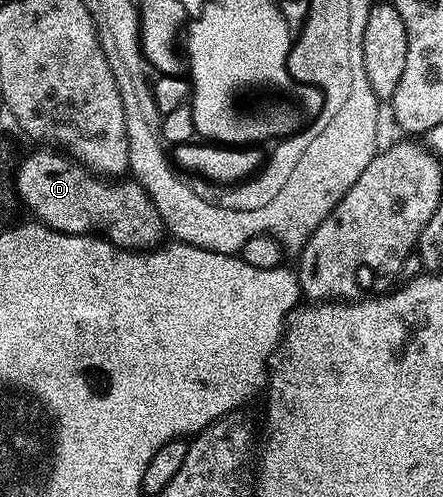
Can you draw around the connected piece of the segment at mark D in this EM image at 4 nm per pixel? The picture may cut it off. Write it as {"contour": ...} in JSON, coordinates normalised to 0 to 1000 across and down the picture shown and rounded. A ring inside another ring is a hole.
{"contour":[[[111,296],[84,302],[88,308],[68,308],[59,318],[47,318],[36,340],[41,366],[41,402],[79,429],[84,443],[113,461],[138,469],[190,469],[196,473],[221,471],[255,493],[296,505],[336,505],[357,499],[370,485],[370,455],[361,441],[361,425],[352,425],[352,408],[316,376],[316,368],[300,360],[242,360],[219,348],[192,340],[187,332],[169,326],[167,318],[151,316],[138,304]]]}

